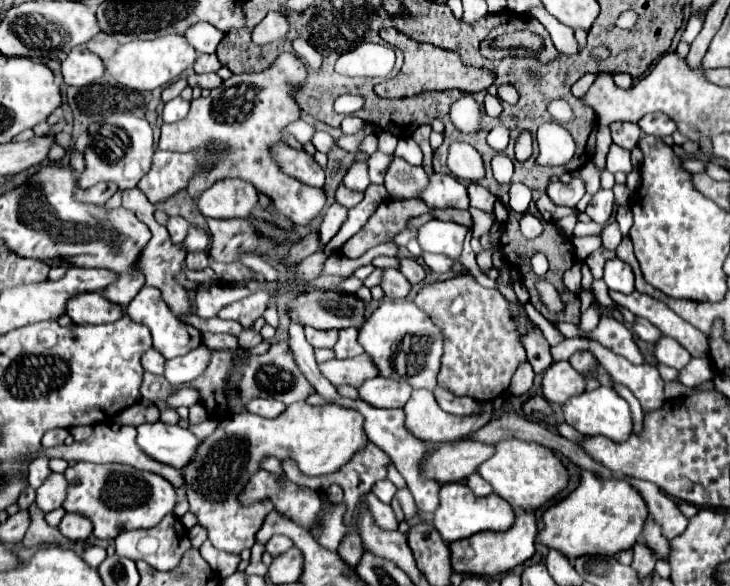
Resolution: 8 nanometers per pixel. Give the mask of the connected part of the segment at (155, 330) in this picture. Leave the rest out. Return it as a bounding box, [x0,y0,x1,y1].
[128,286,202,358]

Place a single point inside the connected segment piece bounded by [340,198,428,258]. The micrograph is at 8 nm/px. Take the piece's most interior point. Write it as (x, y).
(391, 217)

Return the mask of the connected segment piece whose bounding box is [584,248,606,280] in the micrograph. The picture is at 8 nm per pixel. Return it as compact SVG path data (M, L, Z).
M602 248L596 250L596 252L592 252L584 262L588 264L588 268L590 268L594 280L602 278L602 268L604 268L604 264L606 264L606 260L604 260L604 250L602 250Z

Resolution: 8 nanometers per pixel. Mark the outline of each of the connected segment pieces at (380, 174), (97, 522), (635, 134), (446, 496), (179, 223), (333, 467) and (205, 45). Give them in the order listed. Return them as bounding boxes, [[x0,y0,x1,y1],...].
[[368,152,392,184],[64,462,176,540],[610,122,642,150],[434,482,514,544],[166,216,188,244],[180,402,368,554],[184,22,224,54]]

